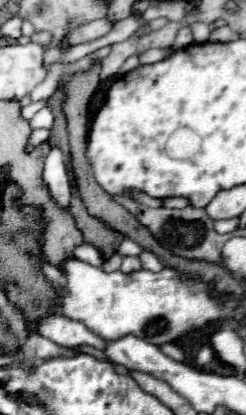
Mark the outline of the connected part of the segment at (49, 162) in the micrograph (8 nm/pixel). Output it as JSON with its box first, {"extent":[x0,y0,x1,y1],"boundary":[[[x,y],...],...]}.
{"extent":[44,148,70,208],"boundary":[[[52,148],[50,154],[46,156],[44,182],[50,190],[50,194],[54,196],[54,200],[58,202],[58,206],[68,208],[68,204],[70,204],[70,180],[68,180],[68,172],[66,172],[60,148]]]}

